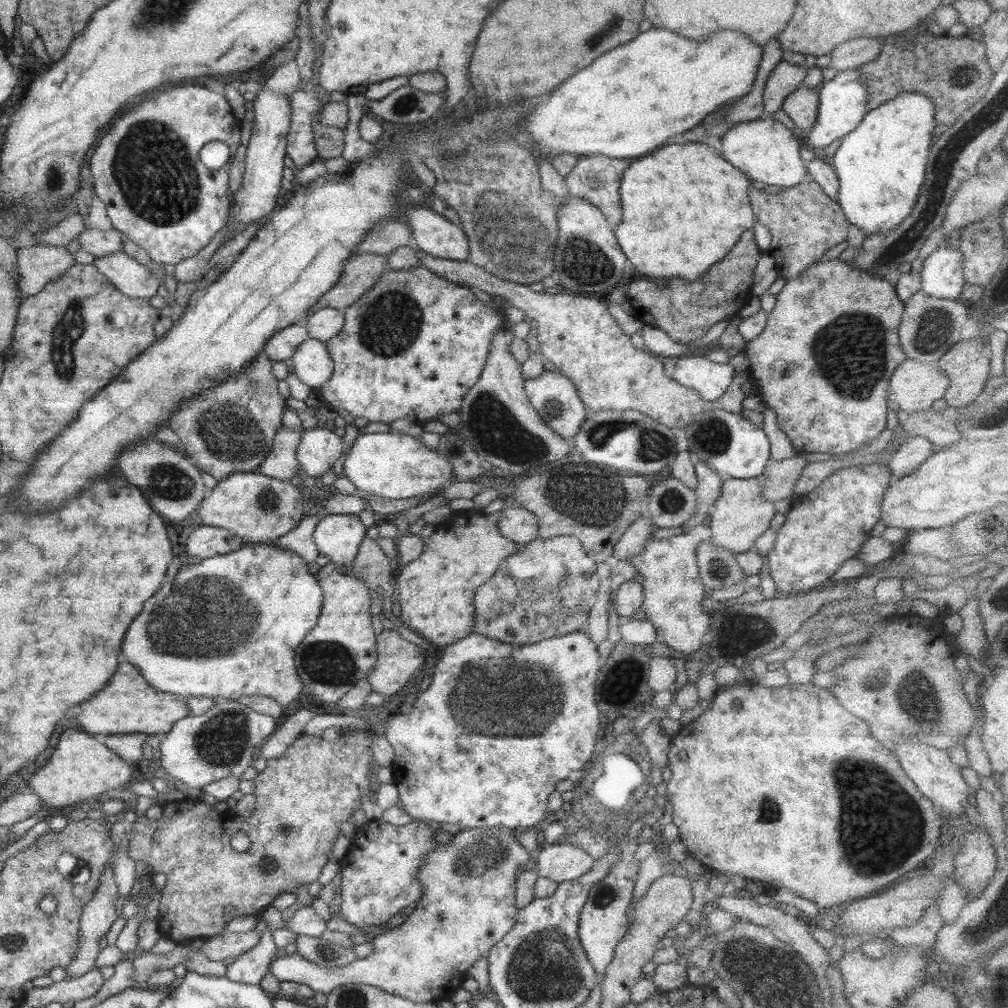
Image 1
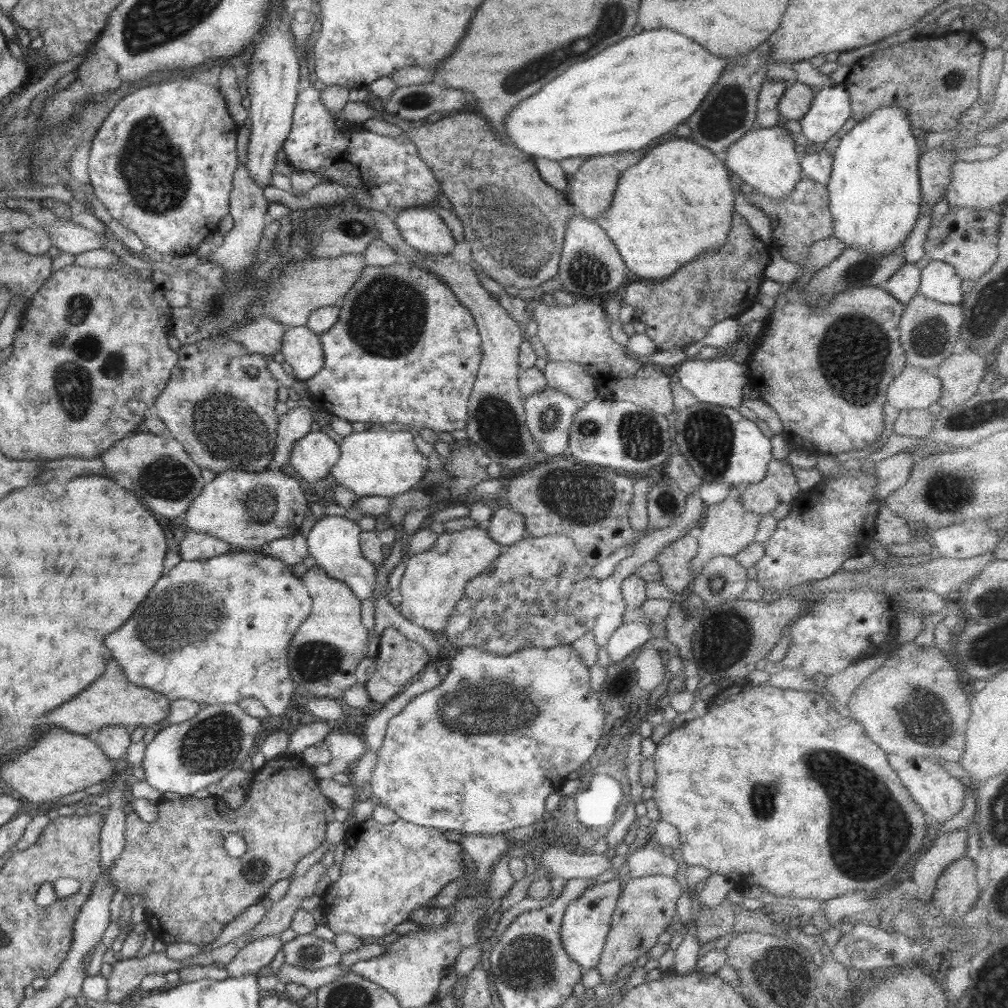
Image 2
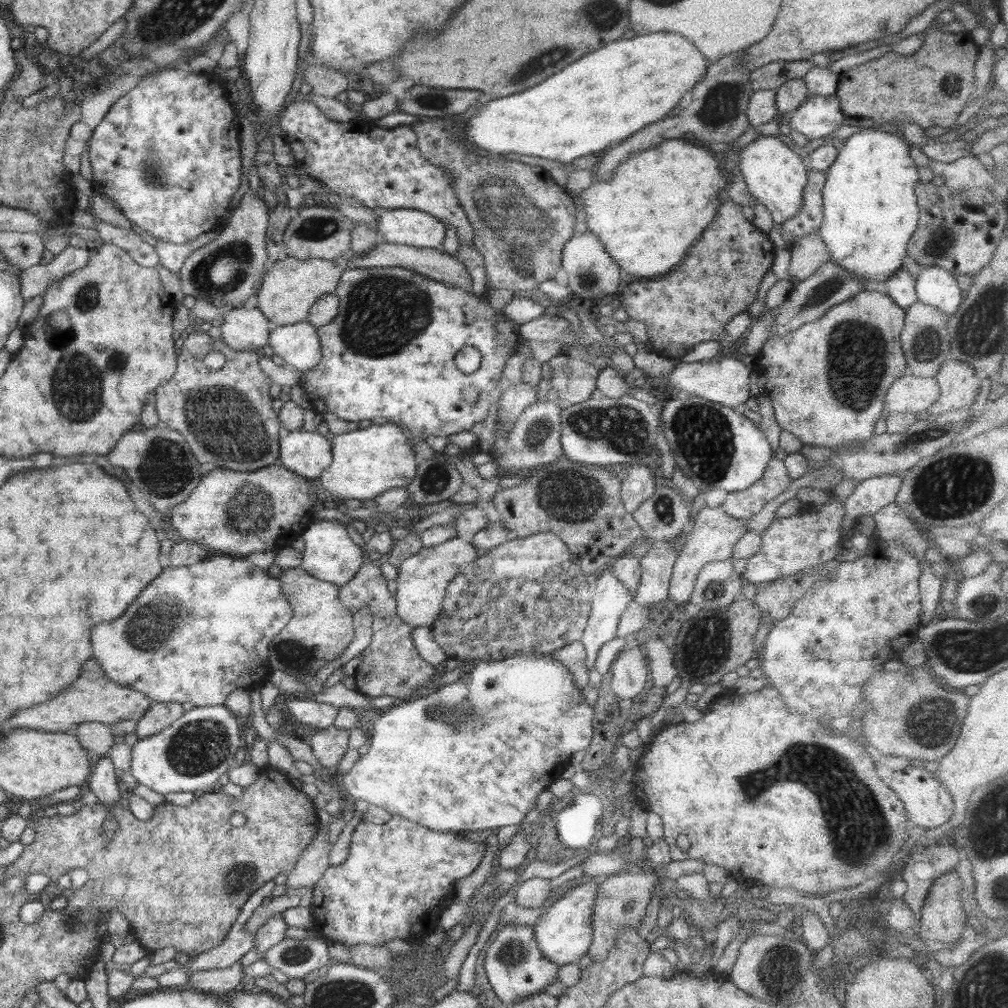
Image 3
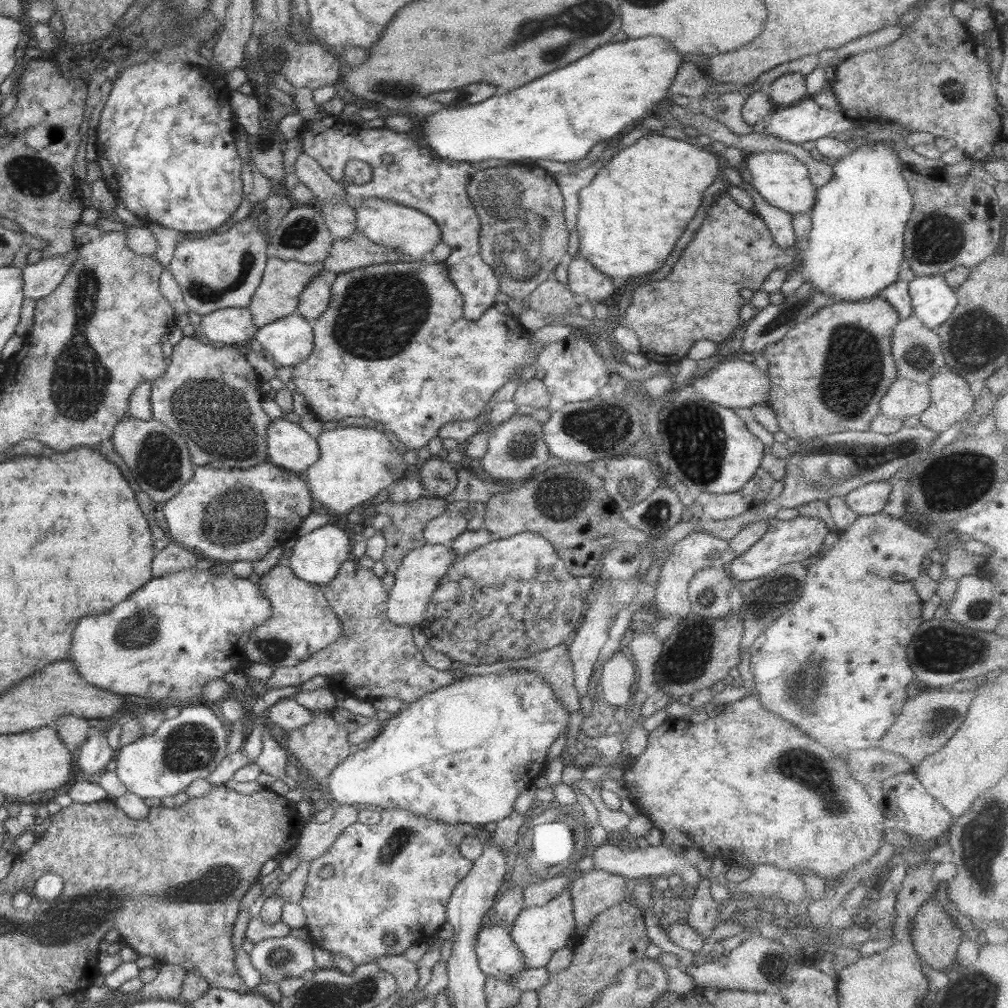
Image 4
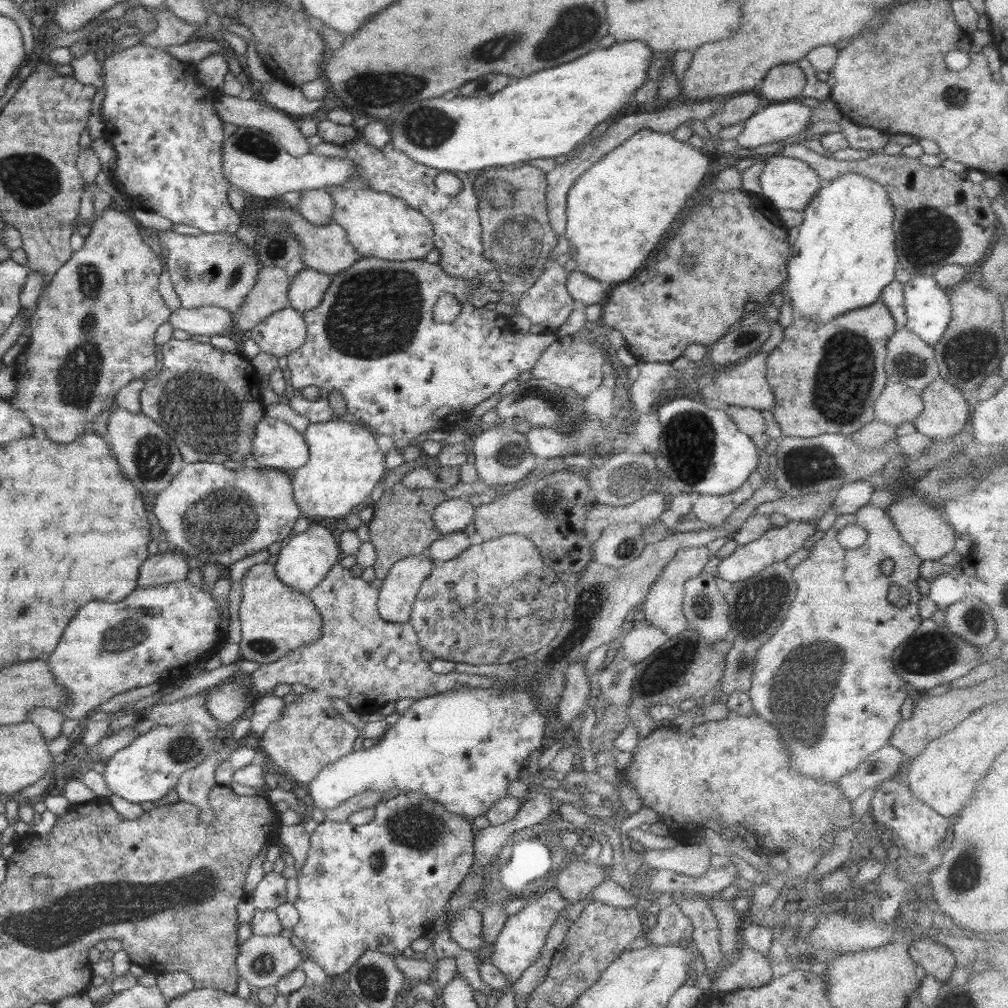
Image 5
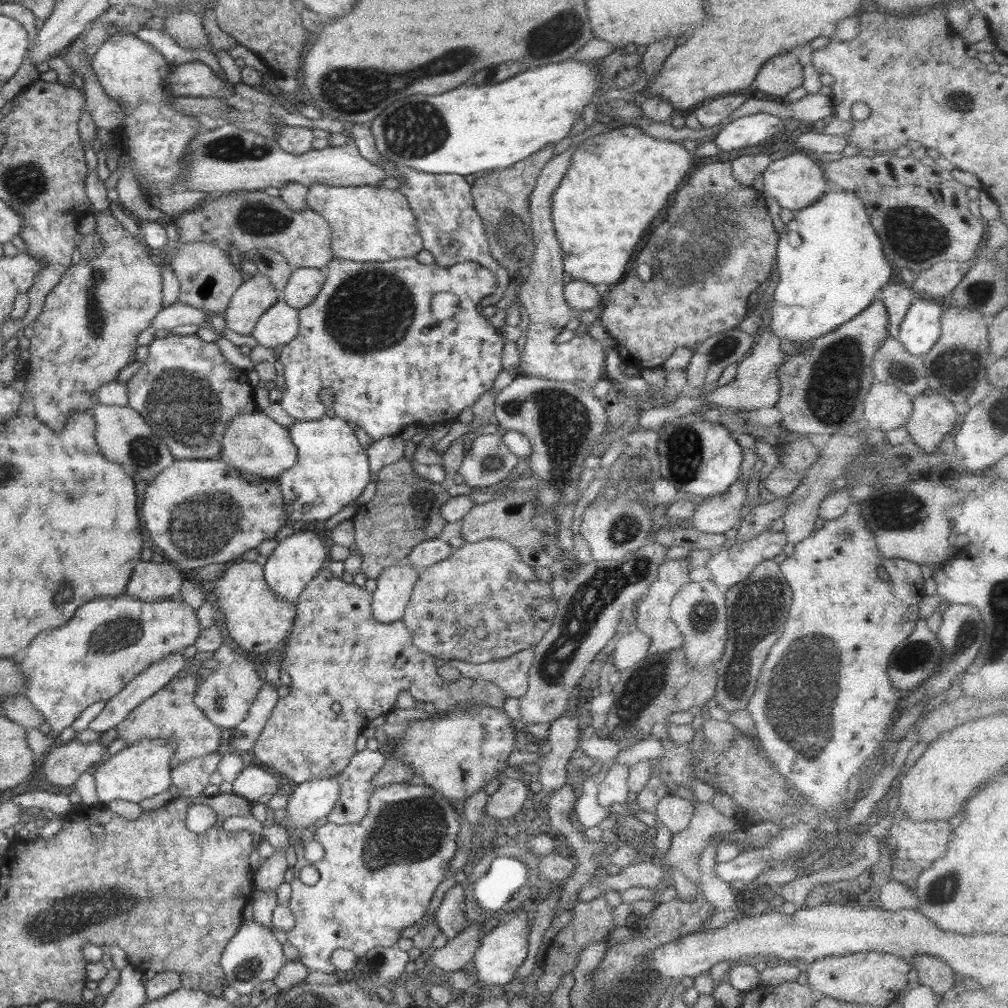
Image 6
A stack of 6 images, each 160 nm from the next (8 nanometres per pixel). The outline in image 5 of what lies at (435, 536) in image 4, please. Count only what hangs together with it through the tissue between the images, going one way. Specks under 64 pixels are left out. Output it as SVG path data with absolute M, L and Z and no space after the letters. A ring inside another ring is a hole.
M451 499L442 502L432 514L435 527L444 535L463 531L473 522L475 508L465 499Z

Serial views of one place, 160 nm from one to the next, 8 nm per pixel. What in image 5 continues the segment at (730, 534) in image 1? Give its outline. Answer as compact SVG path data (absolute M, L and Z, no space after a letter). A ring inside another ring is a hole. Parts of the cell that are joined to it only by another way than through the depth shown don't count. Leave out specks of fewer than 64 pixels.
M706 545L699 547L679 548L674 558L664 567L663 573L651 584L651 589L646 595L642 609L646 621L656 628L661 628L668 638L683 633L690 624L683 613L683 600L685 595L685 582L696 578L700 573L705 572L706 564L712 555Z

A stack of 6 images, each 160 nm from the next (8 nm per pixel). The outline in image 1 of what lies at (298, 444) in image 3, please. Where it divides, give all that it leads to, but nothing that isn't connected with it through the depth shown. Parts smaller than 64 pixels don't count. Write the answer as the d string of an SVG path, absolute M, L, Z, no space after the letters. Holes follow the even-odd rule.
M324 426L304 431L297 449L297 459L308 475L320 478L345 450L342 433Z

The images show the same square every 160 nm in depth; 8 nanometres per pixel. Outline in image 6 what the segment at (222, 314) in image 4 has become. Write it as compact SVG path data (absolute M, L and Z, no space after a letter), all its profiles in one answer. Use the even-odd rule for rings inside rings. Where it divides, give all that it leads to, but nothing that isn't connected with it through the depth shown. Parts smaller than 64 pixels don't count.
M174 303L170 306L163 307L162 310L154 317L151 326L156 330L172 330L176 326L185 324L194 324L194 326L204 326L206 322L206 311L193 306Z

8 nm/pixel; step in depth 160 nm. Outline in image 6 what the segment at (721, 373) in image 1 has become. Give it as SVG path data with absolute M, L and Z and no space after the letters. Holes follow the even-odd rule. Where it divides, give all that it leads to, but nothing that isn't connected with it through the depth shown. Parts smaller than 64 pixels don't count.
M764 329L763 333L757 335L750 352L738 363L736 378L720 386L714 392L700 393L703 399L717 407L733 408L736 410L758 410L758 408L775 407L779 402L780 379L778 369L786 362L787 355L780 349L781 340L770 330Z

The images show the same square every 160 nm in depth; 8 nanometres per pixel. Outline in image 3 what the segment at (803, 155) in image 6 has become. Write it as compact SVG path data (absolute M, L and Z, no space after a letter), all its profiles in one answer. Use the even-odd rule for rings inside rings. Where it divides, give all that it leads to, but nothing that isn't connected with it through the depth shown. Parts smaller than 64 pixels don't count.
M781 136L758 137L747 146L739 149L737 168L741 171L747 189L768 208L773 224L793 220L803 205L803 190L807 185L808 169L806 160L790 142Z

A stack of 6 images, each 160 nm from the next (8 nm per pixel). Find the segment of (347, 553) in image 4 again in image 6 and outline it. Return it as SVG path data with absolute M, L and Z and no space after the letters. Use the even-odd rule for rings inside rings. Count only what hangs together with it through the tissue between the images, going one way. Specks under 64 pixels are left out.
M299 530L291 536L283 538L263 565L263 573L267 585L281 601L296 604L304 587L329 562L328 549L322 543L319 535L313 531Z

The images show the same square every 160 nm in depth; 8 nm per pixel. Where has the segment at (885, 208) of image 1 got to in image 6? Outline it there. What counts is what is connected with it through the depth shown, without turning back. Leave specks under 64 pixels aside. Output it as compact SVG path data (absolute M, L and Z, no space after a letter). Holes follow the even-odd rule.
M832 187L815 203L801 208L795 217L785 223L777 244L779 283L767 297L772 302L770 329L781 342L804 345L820 335L831 333L844 322L851 321L872 301L890 280L890 261L885 257L881 240L870 224L863 200L850 191Z

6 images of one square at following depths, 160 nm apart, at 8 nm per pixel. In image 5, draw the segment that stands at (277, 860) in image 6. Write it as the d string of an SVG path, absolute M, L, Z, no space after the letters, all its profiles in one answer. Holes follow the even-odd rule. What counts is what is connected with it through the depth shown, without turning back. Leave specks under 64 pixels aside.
M280 873L264 874L256 890L250 894L257 910L276 910L287 902L288 875Z

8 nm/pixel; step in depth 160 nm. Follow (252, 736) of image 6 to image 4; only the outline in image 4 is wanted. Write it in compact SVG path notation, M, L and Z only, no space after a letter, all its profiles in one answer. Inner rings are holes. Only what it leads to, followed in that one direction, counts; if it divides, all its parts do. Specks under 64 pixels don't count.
M283 698L270 706L264 714L267 724L272 724L279 732L296 730L313 721L311 710L304 708L294 698Z

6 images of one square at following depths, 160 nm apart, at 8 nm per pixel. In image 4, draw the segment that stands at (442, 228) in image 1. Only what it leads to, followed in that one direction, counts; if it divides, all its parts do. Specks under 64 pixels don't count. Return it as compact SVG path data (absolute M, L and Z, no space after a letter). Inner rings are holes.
M363 198L355 210L355 227L370 241L388 249L404 253L408 261L420 261L429 257L432 249L442 240L441 230L432 217L385 198Z

